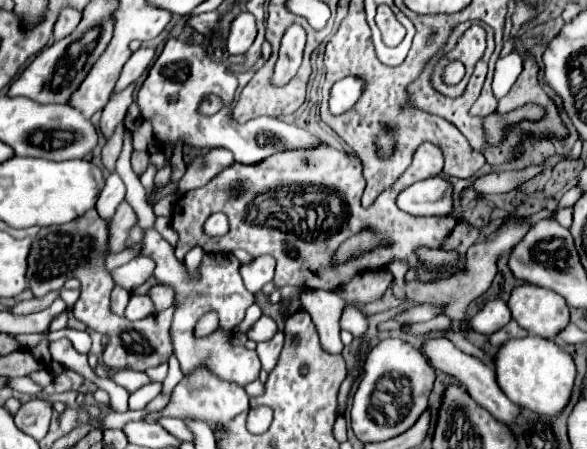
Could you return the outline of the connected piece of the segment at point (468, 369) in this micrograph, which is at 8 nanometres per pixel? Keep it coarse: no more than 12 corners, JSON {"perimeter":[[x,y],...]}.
{"perimeter":[[428,338],[422,354],[456,378],[482,408],[508,424],[518,406],[496,374],[448,338]]}

